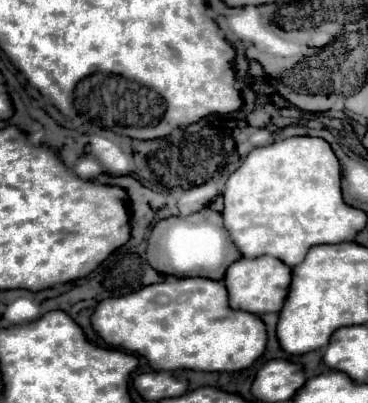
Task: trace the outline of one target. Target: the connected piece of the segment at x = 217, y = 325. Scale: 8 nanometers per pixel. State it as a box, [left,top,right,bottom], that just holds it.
[90,277,266,371]

